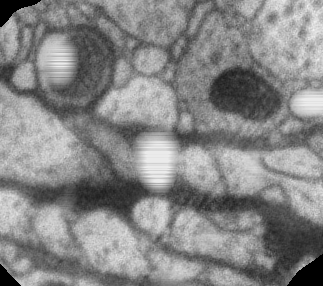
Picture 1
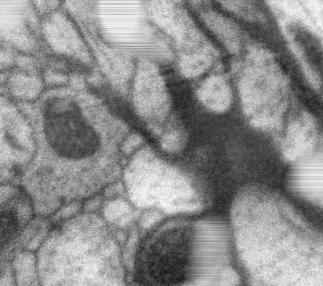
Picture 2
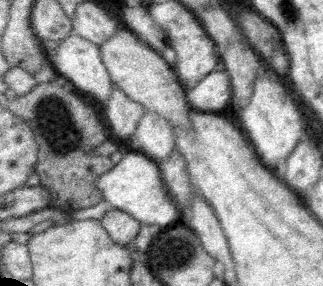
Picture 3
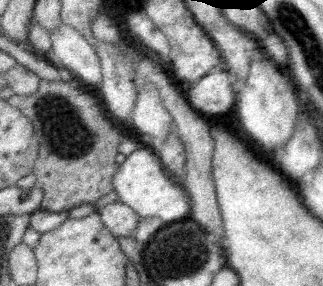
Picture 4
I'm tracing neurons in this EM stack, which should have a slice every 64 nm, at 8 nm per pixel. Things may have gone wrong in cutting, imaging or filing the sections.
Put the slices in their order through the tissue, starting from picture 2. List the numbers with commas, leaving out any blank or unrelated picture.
2, 1, 4, 3

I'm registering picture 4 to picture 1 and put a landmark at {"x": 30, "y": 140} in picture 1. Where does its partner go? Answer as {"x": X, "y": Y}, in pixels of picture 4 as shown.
{"x": 262, "y": 228}

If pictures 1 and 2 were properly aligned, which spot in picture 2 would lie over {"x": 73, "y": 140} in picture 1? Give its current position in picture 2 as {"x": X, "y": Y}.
{"x": 229, "y": 201}

